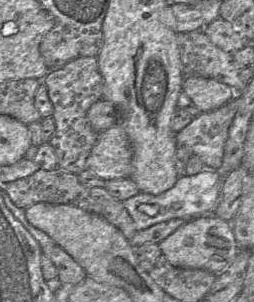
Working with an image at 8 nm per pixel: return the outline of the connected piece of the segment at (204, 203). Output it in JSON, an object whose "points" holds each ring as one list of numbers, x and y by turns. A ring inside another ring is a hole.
{"points":[[204,169,192,176,183,174,171,189,160,195,139,192,133,197,122,201,122,204,133,219,137,231,177,218,189,222,200,217,209,216,209,213,214,212,221,196,223,178,222,174,214,169],[141,204,156,205,158,207,157,214,151,217,139,212,138,207]]}

